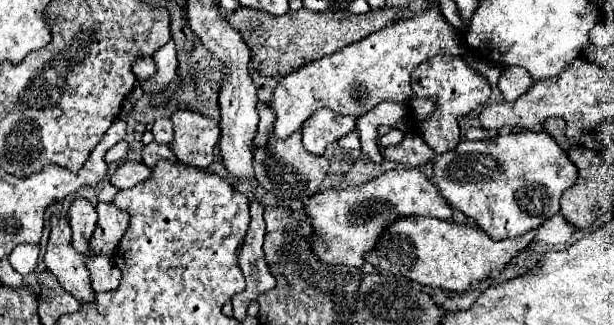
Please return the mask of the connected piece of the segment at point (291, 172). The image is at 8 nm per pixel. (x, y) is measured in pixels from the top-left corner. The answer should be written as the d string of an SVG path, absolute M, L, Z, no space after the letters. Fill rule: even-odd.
M292 134L286 140L268 140L266 146L254 150L254 172L256 180L264 186L266 192L272 192L278 198L302 200L310 198L322 184L328 170L328 160L324 156L312 158L302 146L302 134Z

